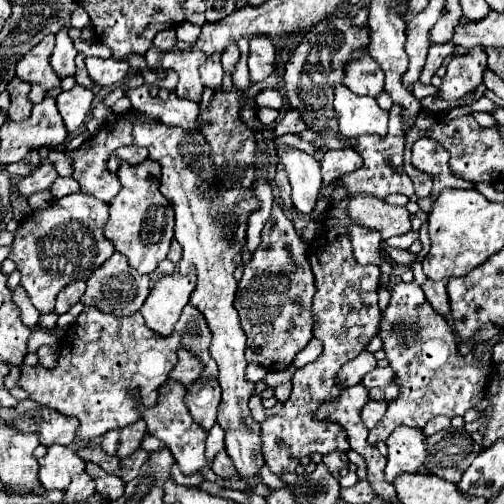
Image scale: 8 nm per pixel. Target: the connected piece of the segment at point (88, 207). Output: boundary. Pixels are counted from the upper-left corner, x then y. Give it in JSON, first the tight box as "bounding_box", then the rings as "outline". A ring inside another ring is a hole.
{"bounding_box":[9,194,115,312],"outline":[[[67,194],[59,200],[53,200],[53,204],[45,210],[33,212],[27,216],[11,244],[9,258],[17,264],[17,270],[21,272],[21,286],[27,290],[33,306],[41,312],[53,312],[55,296],[57,292],[75,280],[87,280],[95,268],[99,268],[115,248],[111,242],[103,236],[103,226],[109,218],[107,204],[83,194]]]}

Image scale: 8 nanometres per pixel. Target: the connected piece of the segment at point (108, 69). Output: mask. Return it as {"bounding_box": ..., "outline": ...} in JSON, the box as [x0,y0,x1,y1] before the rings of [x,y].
{"bounding_box":[87,58,129,86],"outline":[[[87,58],[87,72],[93,84],[97,86],[113,86],[119,84],[129,70],[127,62],[119,62],[115,58]]]}

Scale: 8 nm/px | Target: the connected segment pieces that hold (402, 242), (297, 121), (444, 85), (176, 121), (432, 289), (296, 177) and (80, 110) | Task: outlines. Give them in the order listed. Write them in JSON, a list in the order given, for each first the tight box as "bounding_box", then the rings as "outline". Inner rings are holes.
[{"bounding_box":[389,232,419,248],"outline":[[[411,232],[411,234],[403,234],[399,238],[391,238],[389,246],[397,246],[397,248],[409,248],[415,240],[419,240],[419,232]]]},{"bounding_box":[273,110,307,136],"outline":[[[289,110],[289,112],[285,112],[277,122],[275,122],[275,126],[273,126],[273,136],[281,136],[281,134],[299,134],[301,130],[305,130],[307,128],[307,124],[303,122],[303,118],[301,118],[301,114],[299,114],[299,110]]]},{"bounding_box":[437,46,487,100],"outline":[[[481,46],[471,48],[469,54],[453,58],[447,66],[447,74],[443,76],[437,98],[453,100],[473,92],[483,82],[485,66],[487,66],[487,54]]]},{"bounding_box":[127,84,199,130],"outline":[[[143,84],[139,88],[127,90],[127,98],[131,100],[135,110],[141,110],[151,118],[159,118],[167,126],[181,126],[189,130],[199,128],[199,106],[191,100],[179,98],[175,92],[171,92],[167,100],[161,100],[157,96],[151,96],[147,86]]]},{"bounding_box":[421,280,451,316],"outline":[[[441,280],[441,282],[423,282],[421,284],[423,292],[425,292],[425,298],[427,302],[435,308],[435,312],[439,312],[441,316],[449,316],[451,308],[449,308],[449,296],[447,296],[447,280]]]},{"bounding_box":[279,150,321,214],"outline":[[[287,150],[279,154],[279,164],[285,166],[291,182],[293,208],[303,214],[315,210],[315,202],[321,190],[321,170],[313,156],[301,150]]]},{"bounding_box":[57,84,93,134],"outline":[[[79,84],[57,96],[57,108],[59,108],[59,114],[61,114],[69,134],[73,134],[87,118],[91,100],[93,100],[91,88],[83,88]]]}]

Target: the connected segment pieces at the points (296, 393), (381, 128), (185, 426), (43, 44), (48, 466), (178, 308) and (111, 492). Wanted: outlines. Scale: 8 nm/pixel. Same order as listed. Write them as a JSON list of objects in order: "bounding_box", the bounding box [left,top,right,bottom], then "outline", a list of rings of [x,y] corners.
[{"bounding_box":[261,200,379,474],"outline":[[[347,200],[335,208],[329,208],[321,220],[321,234],[309,244],[309,262],[315,274],[317,292],[313,298],[313,336],[323,342],[321,356],[299,368],[293,374],[293,390],[289,400],[283,404],[283,412],[261,422],[261,442],[265,464],[273,474],[295,472],[303,456],[311,456],[315,452],[329,454],[337,450],[349,450],[349,442],[345,432],[333,422],[315,422],[313,412],[329,398],[337,398],[341,388],[335,386],[335,376],[339,368],[351,358],[359,356],[369,340],[379,332],[379,306],[377,288],[379,288],[379,268],[377,266],[361,266],[353,260],[353,248],[345,226],[351,220],[347,216]]]},{"bounding_box":[335,86,389,138],"outline":[[[335,86],[337,106],[335,112],[339,114],[339,132],[347,138],[359,138],[363,134],[387,134],[389,112],[381,110],[375,98],[359,98],[345,86]]]},{"bounding_box":[143,380,209,476],"outline":[[[167,380],[167,384],[163,384],[161,390],[159,390],[157,404],[153,408],[143,410],[143,420],[147,422],[149,432],[153,436],[157,436],[159,440],[163,440],[165,446],[171,450],[171,454],[173,454],[175,462],[179,464],[181,472],[185,476],[191,476],[191,474],[201,472],[203,468],[209,468],[209,460],[205,458],[207,432],[197,422],[193,422],[183,398],[185,398],[185,386],[175,382],[175,380]]]},{"bounding_box":[17,34,59,88],"outline":[[[49,34],[45,36],[25,58],[17,64],[17,78],[29,84],[39,84],[43,88],[53,88],[59,86],[59,76],[51,68],[51,54],[55,46],[55,36]]]},{"bounding_box":[39,444,85,490],"outline":[[[51,444],[47,454],[39,458],[39,482],[47,488],[67,490],[71,478],[85,470],[85,462],[67,446]]]},{"bounding_box":[141,270,195,336],"outline":[[[195,270],[187,276],[175,272],[157,280],[141,308],[147,326],[161,336],[169,336],[189,302],[191,290],[195,290]]]},{"bounding_box":[87,462,125,500],"outline":[[[87,462],[87,472],[91,476],[95,476],[95,482],[97,482],[97,492],[107,496],[109,500],[117,500],[119,496],[123,496],[123,490],[125,490],[125,484],[121,478],[113,476],[113,474],[107,474],[103,468],[95,466],[93,462]]]}]

